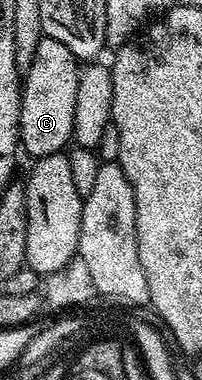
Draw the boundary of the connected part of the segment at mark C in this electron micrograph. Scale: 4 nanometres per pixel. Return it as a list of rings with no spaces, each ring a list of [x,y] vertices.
[[[46,37],[37,45],[37,53],[33,53],[33,61],[22,76],[19,96],[19,142],[32,160],[60,154],[72,142],[73,108],[80,70],[80,60],[68,46]]]

